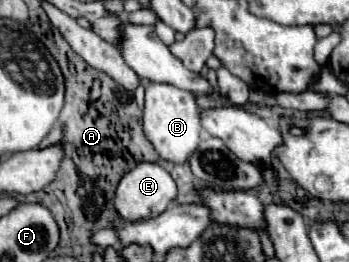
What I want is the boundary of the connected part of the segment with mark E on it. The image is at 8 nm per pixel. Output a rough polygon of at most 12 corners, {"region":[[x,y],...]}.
{"region":[[159,164],[121,178],[115,208],[137,222],[163,212],[177,186]]}

